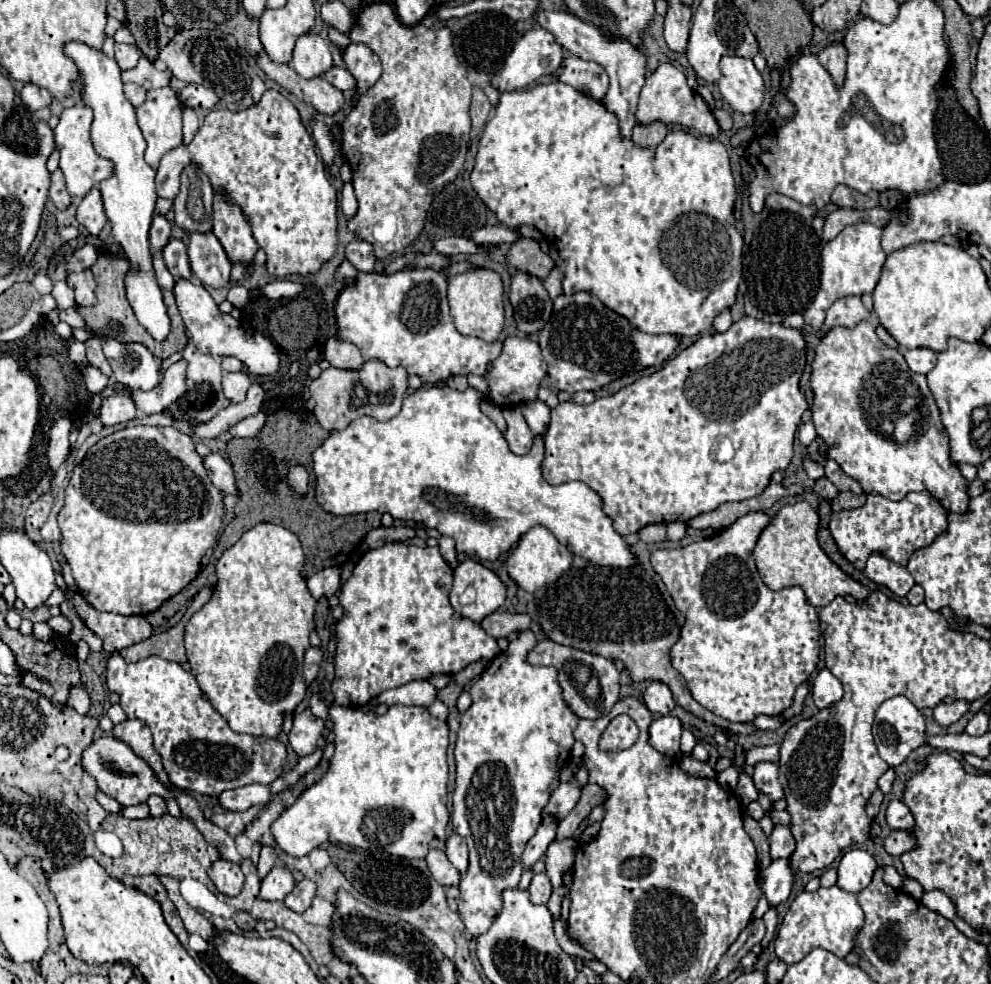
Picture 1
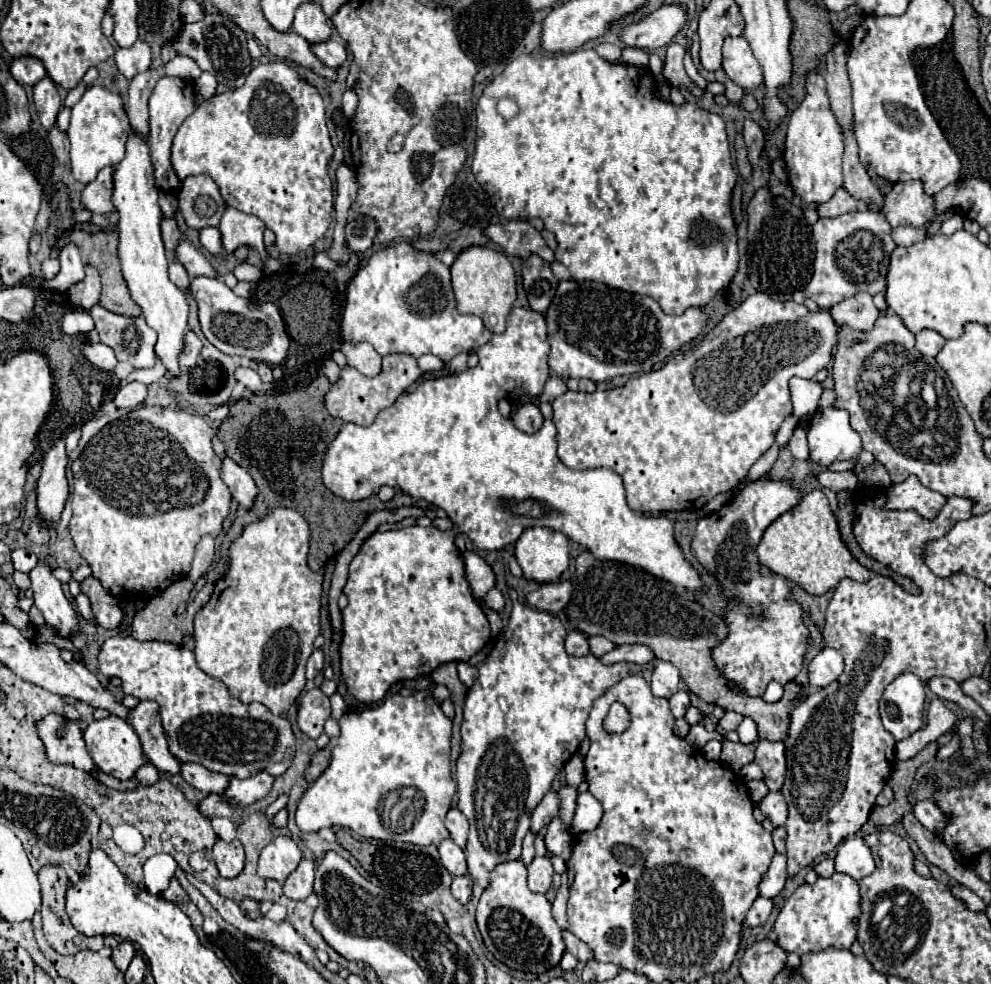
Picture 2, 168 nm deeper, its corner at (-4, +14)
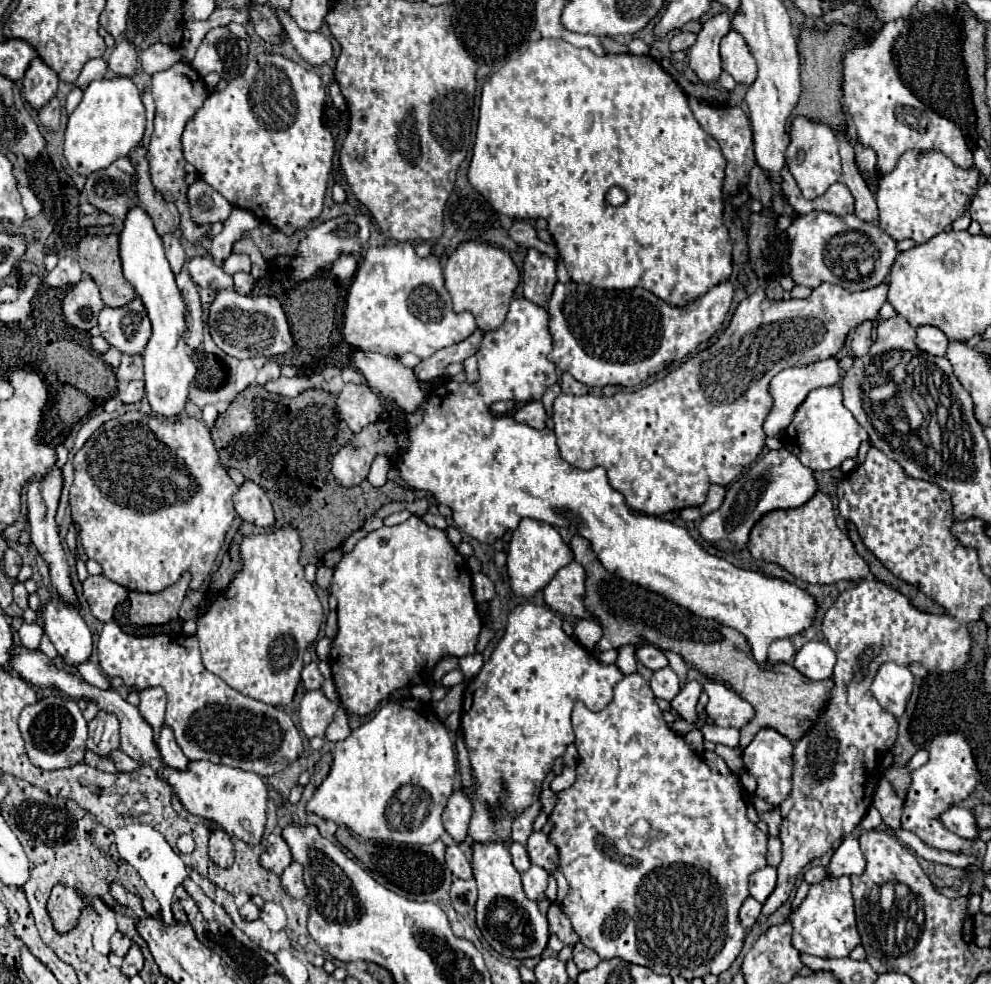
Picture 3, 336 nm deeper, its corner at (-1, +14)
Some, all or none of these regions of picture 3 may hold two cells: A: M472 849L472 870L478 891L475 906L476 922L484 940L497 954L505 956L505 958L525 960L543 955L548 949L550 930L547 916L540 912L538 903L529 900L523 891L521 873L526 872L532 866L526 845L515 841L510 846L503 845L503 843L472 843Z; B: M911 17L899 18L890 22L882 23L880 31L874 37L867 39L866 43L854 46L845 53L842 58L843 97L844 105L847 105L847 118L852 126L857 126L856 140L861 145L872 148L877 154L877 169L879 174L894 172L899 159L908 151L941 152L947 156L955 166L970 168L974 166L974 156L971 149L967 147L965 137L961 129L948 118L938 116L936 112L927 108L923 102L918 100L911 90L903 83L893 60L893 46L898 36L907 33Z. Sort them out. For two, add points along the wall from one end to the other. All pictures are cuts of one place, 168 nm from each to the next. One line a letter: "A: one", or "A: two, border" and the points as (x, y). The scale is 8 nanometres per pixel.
A: two, border (508, 846), (512, 865), (520, 873)
B: one

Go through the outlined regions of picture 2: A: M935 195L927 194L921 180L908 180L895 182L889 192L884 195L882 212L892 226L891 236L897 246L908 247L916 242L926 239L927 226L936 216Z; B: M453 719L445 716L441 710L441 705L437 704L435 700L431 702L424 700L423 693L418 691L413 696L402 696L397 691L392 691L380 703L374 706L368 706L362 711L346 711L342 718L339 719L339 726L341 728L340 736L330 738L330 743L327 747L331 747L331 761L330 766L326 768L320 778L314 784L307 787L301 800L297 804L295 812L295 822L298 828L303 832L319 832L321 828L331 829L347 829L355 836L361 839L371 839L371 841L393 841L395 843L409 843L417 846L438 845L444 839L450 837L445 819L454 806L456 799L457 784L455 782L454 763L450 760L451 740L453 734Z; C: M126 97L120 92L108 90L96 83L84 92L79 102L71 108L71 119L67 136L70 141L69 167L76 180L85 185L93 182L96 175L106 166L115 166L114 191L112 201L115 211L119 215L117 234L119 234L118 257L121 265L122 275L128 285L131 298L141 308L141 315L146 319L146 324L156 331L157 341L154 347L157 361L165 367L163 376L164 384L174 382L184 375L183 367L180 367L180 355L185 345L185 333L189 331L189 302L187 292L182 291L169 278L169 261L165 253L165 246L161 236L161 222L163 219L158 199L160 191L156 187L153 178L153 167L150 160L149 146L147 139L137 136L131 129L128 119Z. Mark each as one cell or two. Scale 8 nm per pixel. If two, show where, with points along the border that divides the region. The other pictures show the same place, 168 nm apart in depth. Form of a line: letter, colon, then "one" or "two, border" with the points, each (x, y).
A: two, border (926, 226), (919, 228), (897, 226), (892, 229)
B: one
C: two, border (130, 128), (125, 143), (125, 153), (116, 166)

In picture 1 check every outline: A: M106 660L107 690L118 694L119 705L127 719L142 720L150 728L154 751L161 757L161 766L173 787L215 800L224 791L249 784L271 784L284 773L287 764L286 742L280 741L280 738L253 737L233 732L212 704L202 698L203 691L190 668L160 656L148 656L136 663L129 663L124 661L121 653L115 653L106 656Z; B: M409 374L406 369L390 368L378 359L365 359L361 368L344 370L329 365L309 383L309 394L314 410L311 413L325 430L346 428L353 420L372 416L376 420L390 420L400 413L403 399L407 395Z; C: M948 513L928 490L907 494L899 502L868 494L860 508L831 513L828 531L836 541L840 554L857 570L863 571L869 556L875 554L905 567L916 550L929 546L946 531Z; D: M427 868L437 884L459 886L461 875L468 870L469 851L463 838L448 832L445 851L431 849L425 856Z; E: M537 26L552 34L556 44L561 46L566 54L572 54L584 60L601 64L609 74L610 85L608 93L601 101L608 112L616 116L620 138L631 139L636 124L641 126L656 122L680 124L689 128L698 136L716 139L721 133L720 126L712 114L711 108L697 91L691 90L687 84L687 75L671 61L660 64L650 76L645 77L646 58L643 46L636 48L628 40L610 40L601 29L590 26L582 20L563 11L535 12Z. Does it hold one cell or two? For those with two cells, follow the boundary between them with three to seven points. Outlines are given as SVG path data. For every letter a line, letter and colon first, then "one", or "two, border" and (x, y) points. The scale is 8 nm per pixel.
A: one
B: one
C: one
D: two, border (445, 851), (447, 859), (460, 875)
E: two, border (645, 77), (639, 91), (634, 113), (637, 123)

